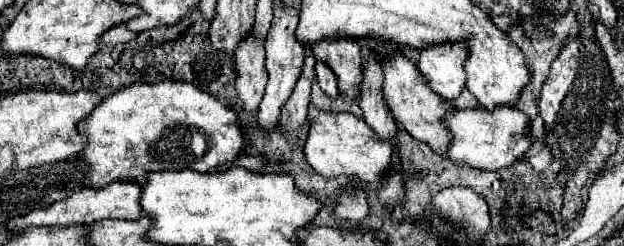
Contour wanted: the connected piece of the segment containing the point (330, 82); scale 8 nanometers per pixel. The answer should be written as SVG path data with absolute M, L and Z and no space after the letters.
M316 62L316 78L318 78L320 88L322 88L328 96L338 96L336 74L334 74L324 62Z

